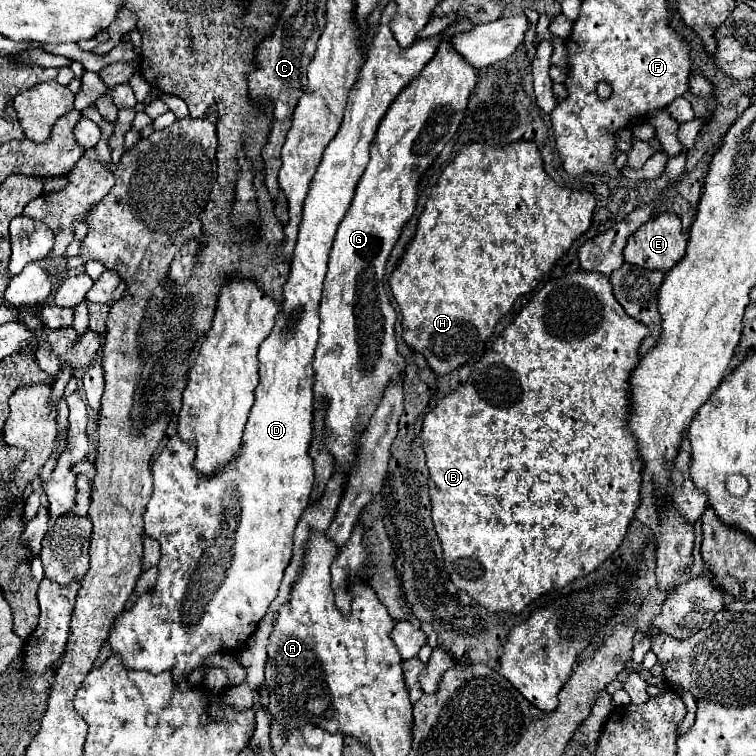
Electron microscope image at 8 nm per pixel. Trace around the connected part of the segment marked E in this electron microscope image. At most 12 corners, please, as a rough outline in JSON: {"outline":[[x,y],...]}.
{"outline":[[678,215],[644,223],[624,261],[670,271],[686,253]]}

